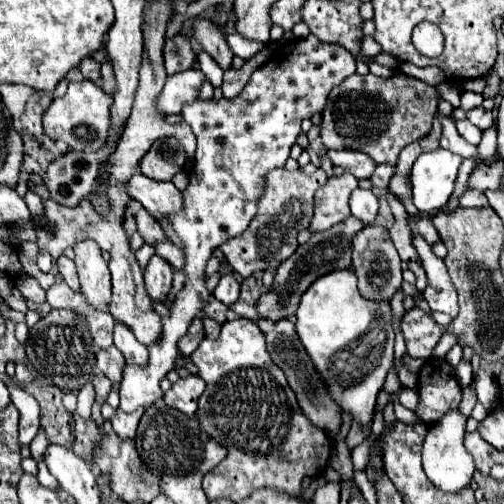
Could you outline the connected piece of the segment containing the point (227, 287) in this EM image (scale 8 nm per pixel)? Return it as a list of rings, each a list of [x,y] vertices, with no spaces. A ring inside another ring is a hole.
[[[233,275],[221,277],[221,281],[219,281],[213,295],[225,305],[233,305],[239,299],[239,283],[237,283],[237,279]]]

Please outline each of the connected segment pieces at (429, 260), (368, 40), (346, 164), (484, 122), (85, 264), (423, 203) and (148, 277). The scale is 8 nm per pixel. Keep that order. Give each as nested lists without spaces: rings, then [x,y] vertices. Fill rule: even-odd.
[[[413,235],[411,245],[415,247],[417,255],[423,259],[423,269],[425,269],[427,279],[429,279],[429,287],[423,291],[425,301],[429,303],[429,307],[433,311],[443,311],[443,313],[455,317],[459,313],[457,289],[455,289],[453,281],[449,279],[445,261],[439,259],[431,251],[431,247],[425,243],[425,239],[421,235]]]
[[[364,36],[361,44],[361,54],[374,57],[377,53],[381,53],[381,45],[372,36]]]
[[[327,151],[327,155],[333,161],[333,165],[343,167],[345,171],[353,173],[357,179],[371,177],[373,169],[377,167],[377,163],[361,151]]]
[[[475,107],[475,109],[467,111],[467,119],[473,125],[477,125],[481,131],[485,131],[485,129],[489,129],[493,125],[493,115],[489,111],[485,111],[483,107]]]
[[[83,239],[75,243],[73,251],[81,281],[81,293],[87,295],[91,307],[107,305],[111,301],[111,273],[99,245],[93,239]]]
[[[437,149],[413,163],[413,203],[421,213],[435,213],[449,201],[461,161],[455,153]]]
[[[153,257],[145,269],[145,287],[147,293],[153,301],[157,303],[169,303],[167,295],[171,291],[171,279],[173,279],[173,269],[161,259],[161,257]]]

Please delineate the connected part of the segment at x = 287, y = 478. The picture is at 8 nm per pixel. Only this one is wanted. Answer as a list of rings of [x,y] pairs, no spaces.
[[[225,321],[221,327],[221,335],[217,339],[205,337],[193,351],[191,361],[199,367],[199,377],[207,383],[207,389],[201,395],[197,409],[201,429],[221,441],[221,445],[225,445],[229,451],[225,461],[211,469],[203,479],[203,491],[211,501],[229,497],[233,503],[239,503],[249,497],[255,489],[263,487],[285,491],[295,497],[301,493],[303,477],[315,477],[317,473],[325,471],[331,455],[331,439],[327,433],[311,425],[311,421],[303,415],[283,371],[271,361],[269,353],[265,351],[265,335],[261,333],[255,321]]]

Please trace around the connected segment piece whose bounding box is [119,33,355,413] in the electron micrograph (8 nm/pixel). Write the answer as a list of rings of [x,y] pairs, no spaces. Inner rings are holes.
[[[309,33],[305,39],[291,39],[285,43],[285,53],[273,53],[271,59],[261,65],[245,85],[245,89],[231,101],[221,99],[221,101],[195,101],[193,105],[185,105],[183,109],[183,119],[189,123],[197,137],[197,151],[195,151],[195,163],[193,171],[189,175],[189,185],[183,191],[185,207],[179,215],[171,217],[171,225],[177,231],[177,235],[185,243],[185,269],[183,273],[187,275],[183,291],[175,297],[175,301],[169,305],[171,315],[163,317],[163,335],[161,341],[149,347],[149,365],[145,369],[137,369],[137,365],[127,365],[123,371],[123,381],[119,389],[119,409],[125,413],[133,413],[139,407],[149,407],[155,401],[163,397],[163,391],[159,387],[159,381],[173,369],[173,363],[179,355],[177,341],[185,335],[189,323],[201,313],[205,301],[209,299],[209,291],[205,287],[205,265],[211,257],[211,253],[225,243],[231,237],[241,235],[251,217],[251,205],[259,201],[259,195],[263,195],[265,187],[265,175],[275,167],[275,163],[285,163],[289,159],[289,149],[295,145],[299,133],[301,133],[301,121],[313,117],[315,113],[323,113],[327,95],[333,87],[337,87],[343,79],[355,73],[355,57],[343,49],[341,45],[333,43],[323,43],[315,35]]]

